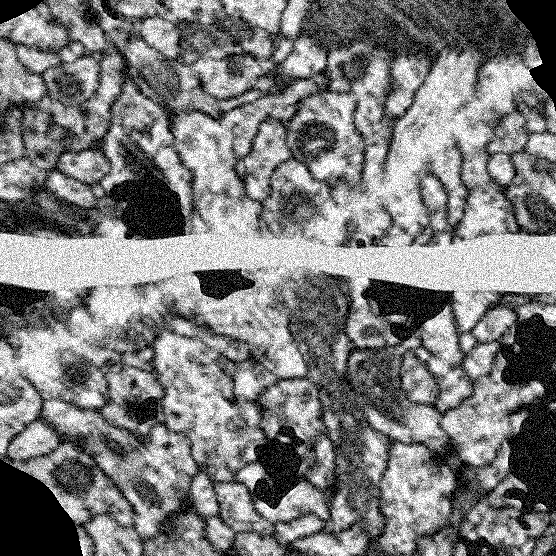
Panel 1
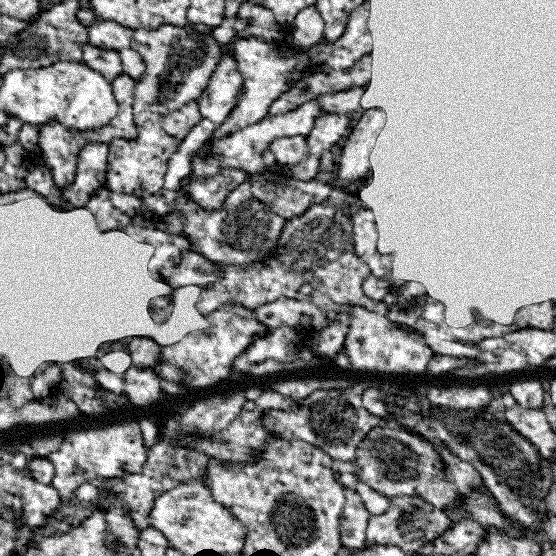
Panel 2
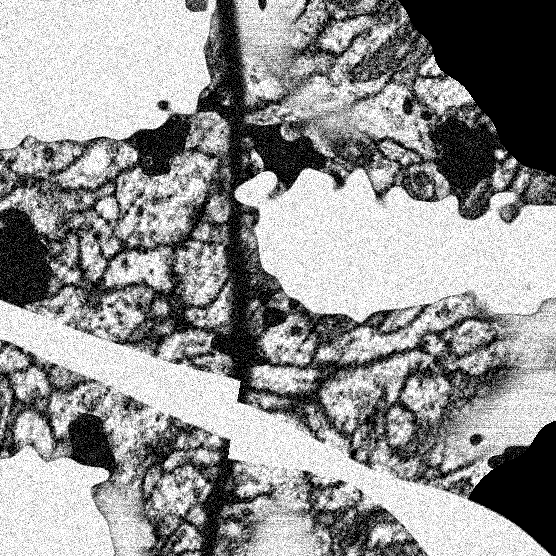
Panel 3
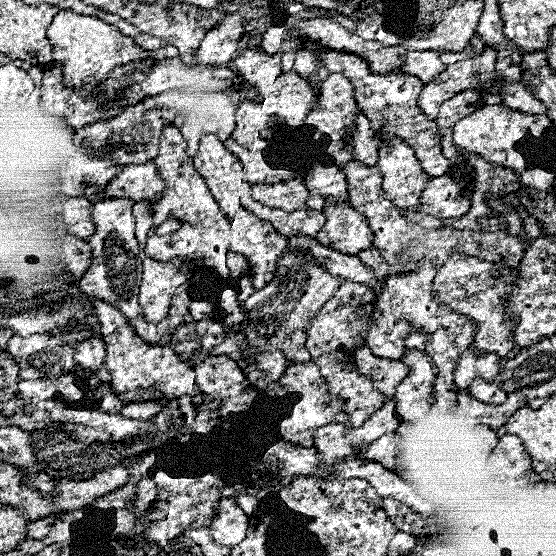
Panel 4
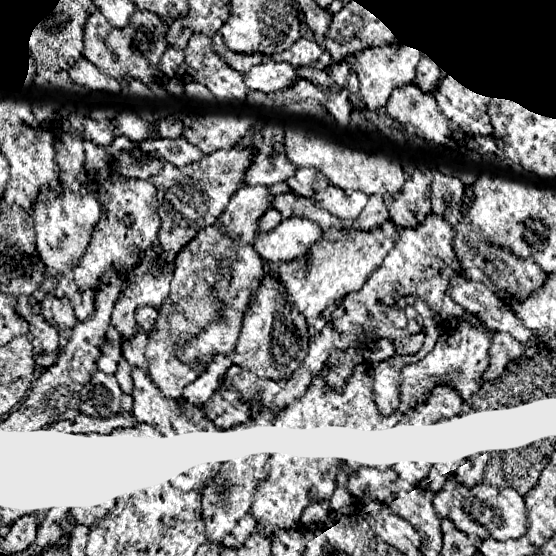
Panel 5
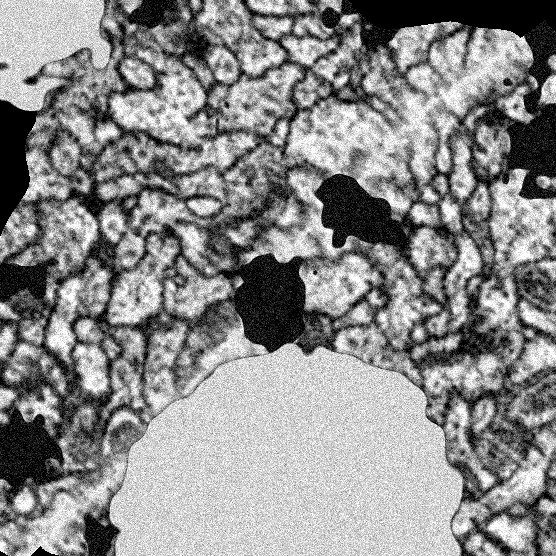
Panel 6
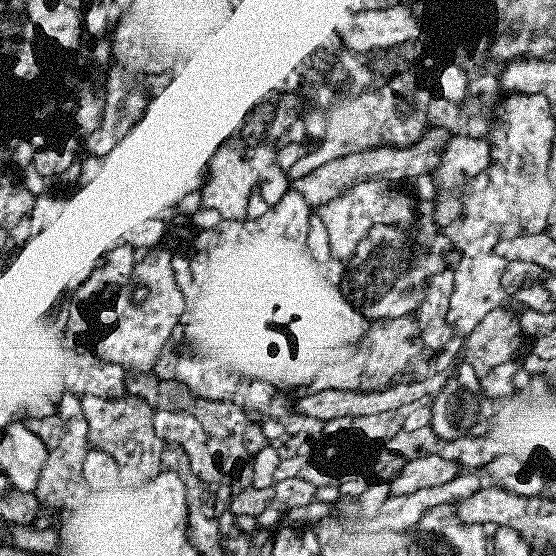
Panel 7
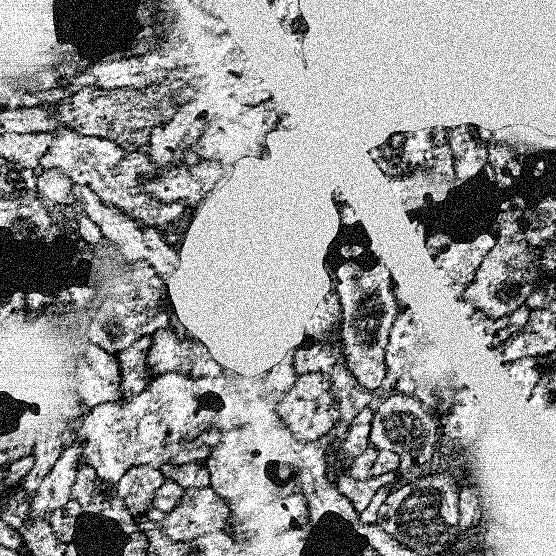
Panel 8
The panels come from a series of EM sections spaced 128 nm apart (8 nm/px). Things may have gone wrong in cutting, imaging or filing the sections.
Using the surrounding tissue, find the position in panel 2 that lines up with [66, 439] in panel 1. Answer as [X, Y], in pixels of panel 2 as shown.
[330, 502]

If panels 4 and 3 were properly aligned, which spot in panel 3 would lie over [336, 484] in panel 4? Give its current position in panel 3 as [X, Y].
[84, 153]

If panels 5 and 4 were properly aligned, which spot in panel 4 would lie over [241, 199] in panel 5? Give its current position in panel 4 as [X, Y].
[356, 235]

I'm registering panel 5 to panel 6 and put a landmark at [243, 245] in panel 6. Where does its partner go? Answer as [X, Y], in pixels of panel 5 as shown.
[221, 192]

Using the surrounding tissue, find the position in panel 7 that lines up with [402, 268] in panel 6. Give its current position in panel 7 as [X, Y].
[240, 231]

